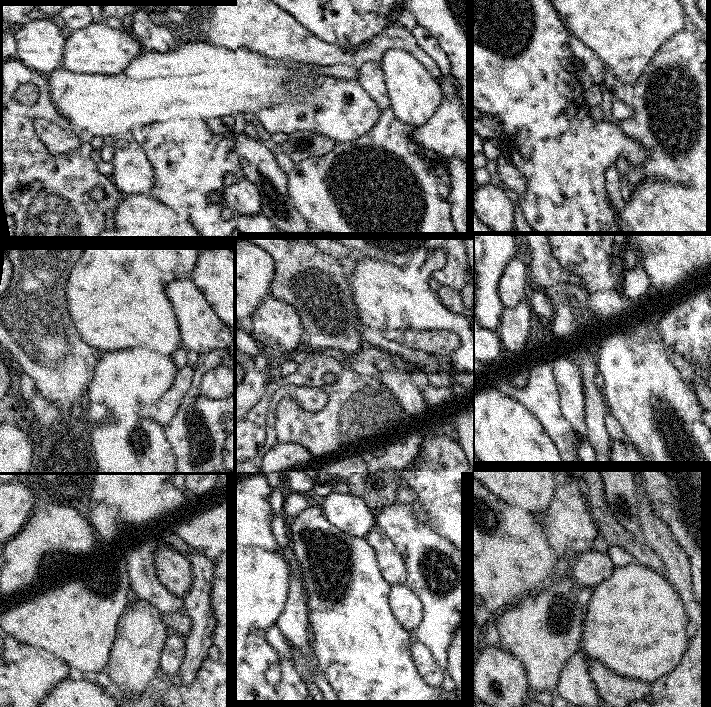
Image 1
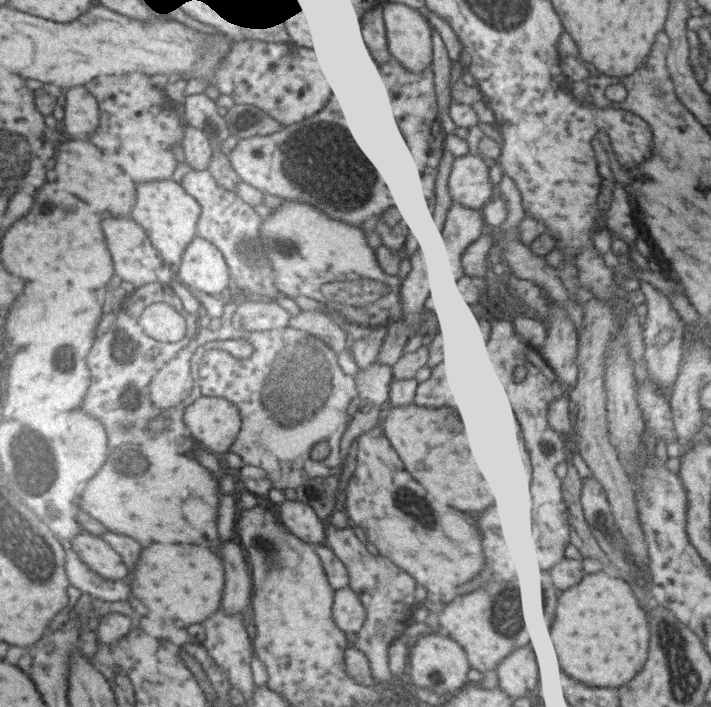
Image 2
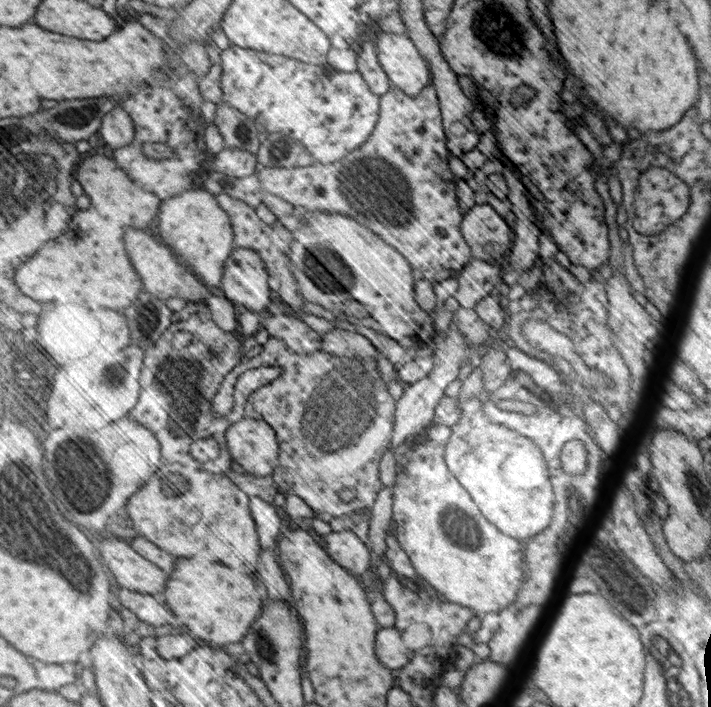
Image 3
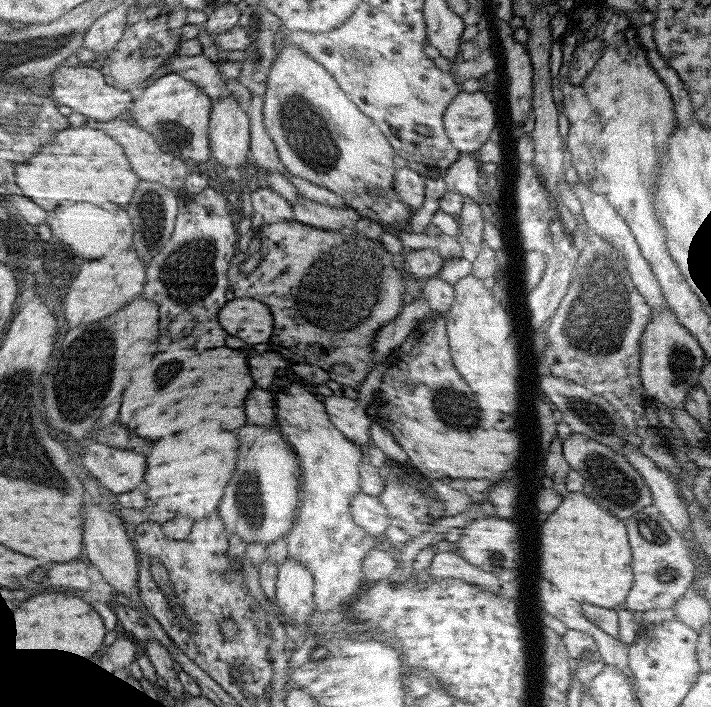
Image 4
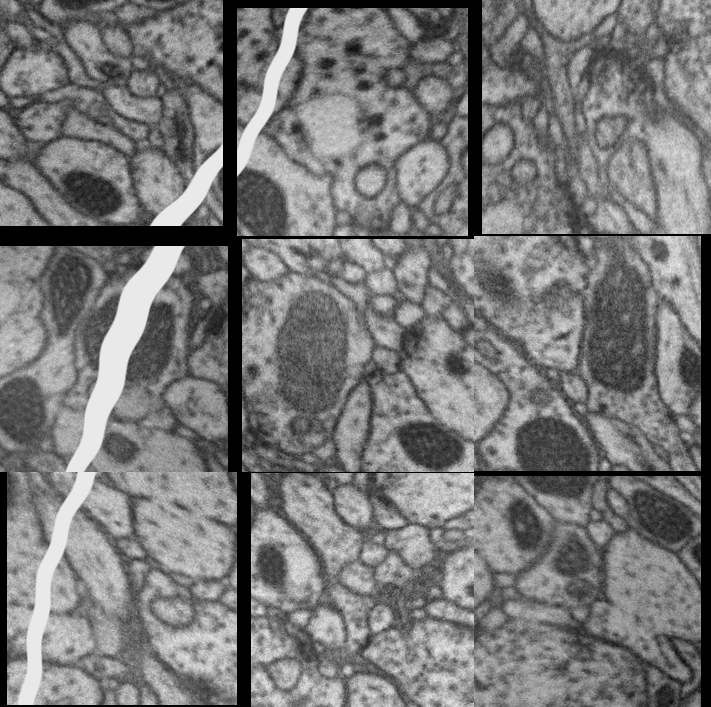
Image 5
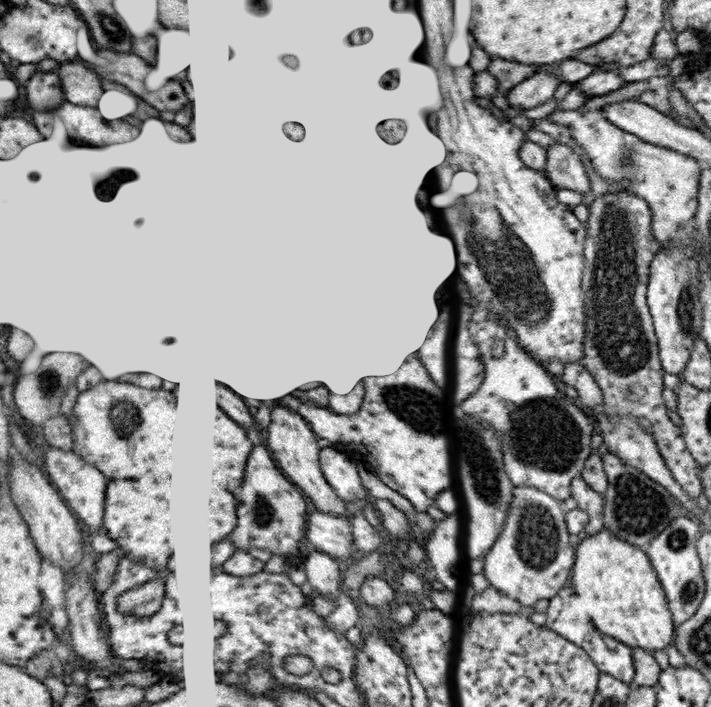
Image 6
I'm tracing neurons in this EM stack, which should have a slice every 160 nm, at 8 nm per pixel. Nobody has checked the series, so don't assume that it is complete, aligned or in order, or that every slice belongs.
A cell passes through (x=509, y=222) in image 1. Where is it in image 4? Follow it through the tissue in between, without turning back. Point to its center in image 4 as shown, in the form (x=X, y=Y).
(x=468, y=120)

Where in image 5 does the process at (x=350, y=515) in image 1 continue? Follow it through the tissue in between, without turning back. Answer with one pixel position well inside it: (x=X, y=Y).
(x=353, y=504)

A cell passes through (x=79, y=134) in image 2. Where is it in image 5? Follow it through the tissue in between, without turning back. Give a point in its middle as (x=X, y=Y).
(x=29, y=73)

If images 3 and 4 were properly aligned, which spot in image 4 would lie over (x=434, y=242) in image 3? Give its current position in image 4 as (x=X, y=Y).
(x=424, y=132)

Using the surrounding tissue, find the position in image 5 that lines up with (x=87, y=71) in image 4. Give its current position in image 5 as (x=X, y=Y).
(x=13, y=122)

